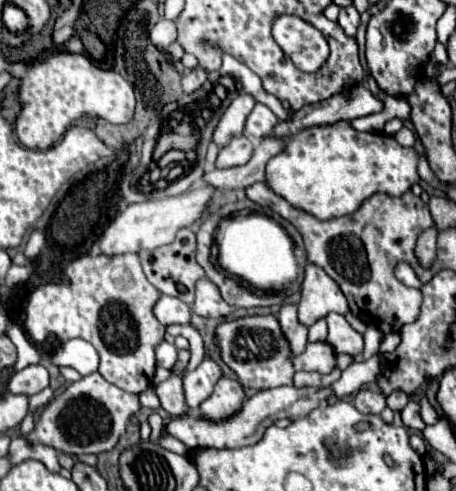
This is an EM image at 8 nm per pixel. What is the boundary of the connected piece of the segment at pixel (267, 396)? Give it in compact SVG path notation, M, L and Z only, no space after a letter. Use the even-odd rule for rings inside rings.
M315 386L269 388L269 390L261 390L261 392L253 394L251 398L247 398L247 402L243 404L241 412L235 414L233 418L229 418L227 422L213 424L207 418L197 418L197 416L187 414L187 416L173 418L169 422L169 426L167 426L167 432L171 436L179 438L181 442L185 442L191 450L201 450L201 448L219 448L219 450L243 448L243 446L249 446L249 444L257 444L263 438L263 432L271 424L275 424L277 420L281 420L281 418L295 420L295 418L307 416L311 410L315 410L321 402L329 400L331 396L333 396L331 386L321 386L321 388L315 388Z

